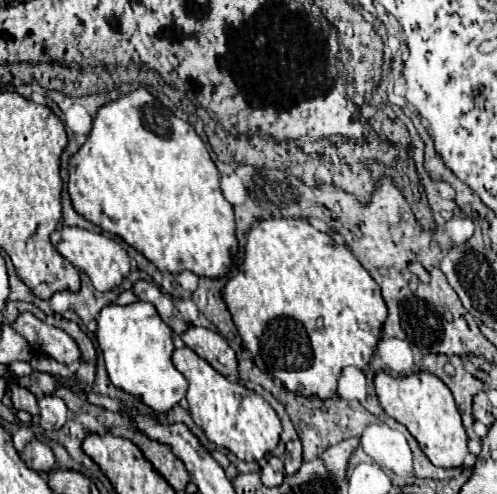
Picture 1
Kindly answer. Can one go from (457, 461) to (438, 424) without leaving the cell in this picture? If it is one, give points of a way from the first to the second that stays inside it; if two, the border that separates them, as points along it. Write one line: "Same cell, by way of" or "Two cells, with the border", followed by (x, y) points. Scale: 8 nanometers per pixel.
Same cell, by way of (457, 436)

